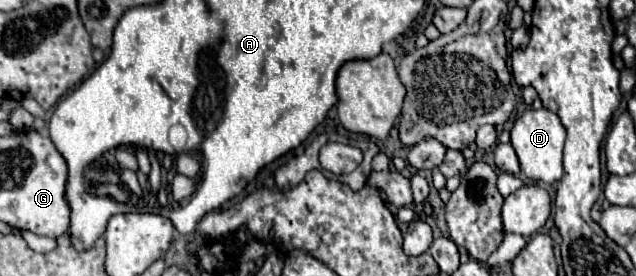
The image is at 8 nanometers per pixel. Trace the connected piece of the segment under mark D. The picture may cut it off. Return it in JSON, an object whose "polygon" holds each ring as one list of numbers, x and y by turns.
{"polygon":[[527,109,511,127,511,145,519,157,521,171,531,181,555,183,563,175,563,143,565,143,565,127,559,117,547,109]]}

